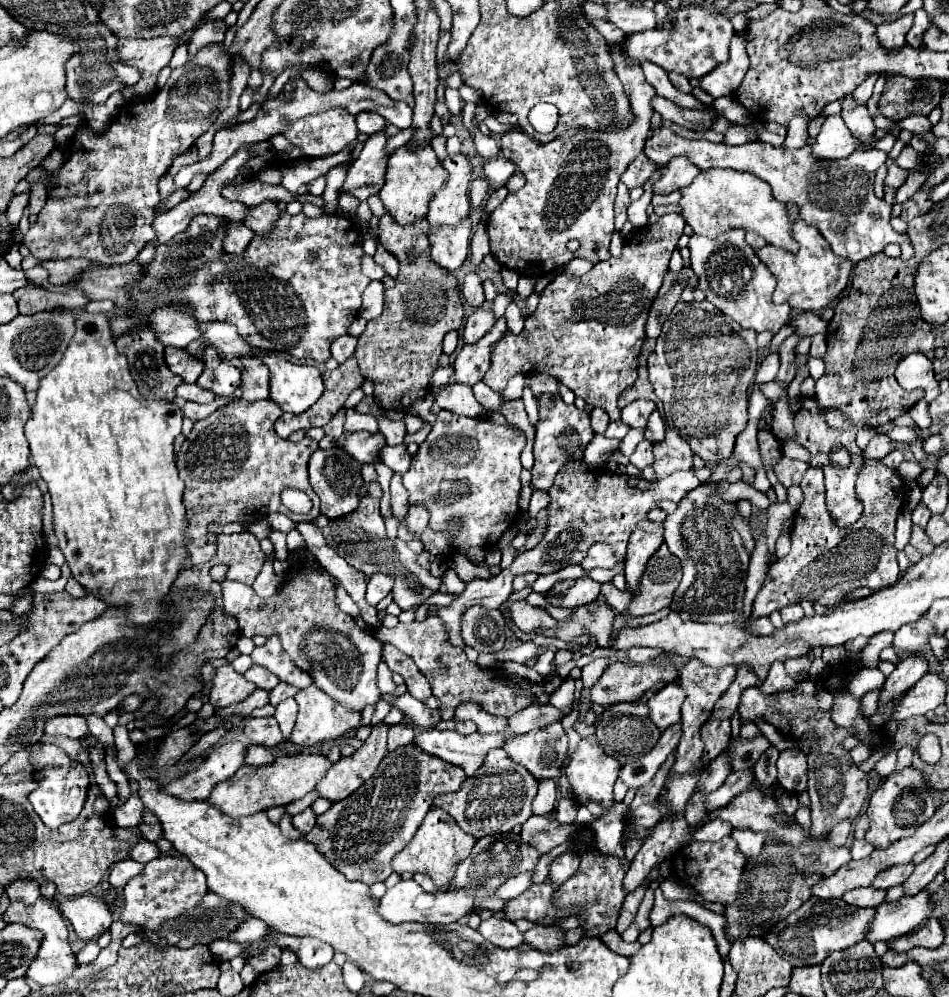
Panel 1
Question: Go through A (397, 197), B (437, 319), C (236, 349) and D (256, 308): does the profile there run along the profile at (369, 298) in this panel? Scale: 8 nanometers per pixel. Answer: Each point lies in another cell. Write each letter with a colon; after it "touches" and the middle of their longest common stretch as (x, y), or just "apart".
A: apart
B: touches (382, 308)
C: apart
D: touches (361, 297)

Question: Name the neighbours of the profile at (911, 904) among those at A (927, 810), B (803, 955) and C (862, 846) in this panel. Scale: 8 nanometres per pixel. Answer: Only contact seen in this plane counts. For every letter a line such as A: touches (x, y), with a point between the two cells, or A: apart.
A: apart
B: touches (871, 923)
C: apart

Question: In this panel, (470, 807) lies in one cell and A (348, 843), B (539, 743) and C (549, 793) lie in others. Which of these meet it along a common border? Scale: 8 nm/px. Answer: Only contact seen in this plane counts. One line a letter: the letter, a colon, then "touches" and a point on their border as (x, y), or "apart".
A: touches (448, 793)
B: touches (519, 763)
C: touches (534, 798)

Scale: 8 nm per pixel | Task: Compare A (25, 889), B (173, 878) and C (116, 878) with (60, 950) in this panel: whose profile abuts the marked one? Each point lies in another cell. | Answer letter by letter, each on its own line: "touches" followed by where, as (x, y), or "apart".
A: touches (24, 902)
B: apart
C: apart

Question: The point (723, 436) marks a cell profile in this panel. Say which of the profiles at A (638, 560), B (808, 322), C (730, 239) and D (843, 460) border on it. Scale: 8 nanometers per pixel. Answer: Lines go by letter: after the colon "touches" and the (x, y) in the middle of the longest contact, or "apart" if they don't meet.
A: apart
B: apart
C: touches (736, 321)
D: apart

